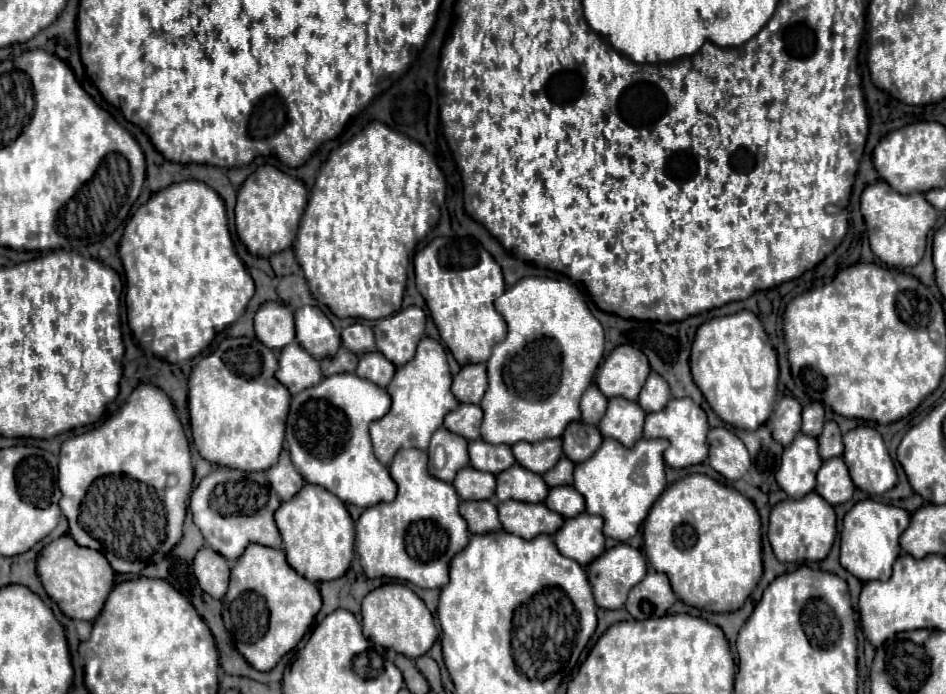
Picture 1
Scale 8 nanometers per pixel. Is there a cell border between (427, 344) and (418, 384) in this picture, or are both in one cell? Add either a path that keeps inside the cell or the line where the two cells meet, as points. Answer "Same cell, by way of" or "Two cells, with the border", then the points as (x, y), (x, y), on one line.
Same cell, by way of (420, 350)

